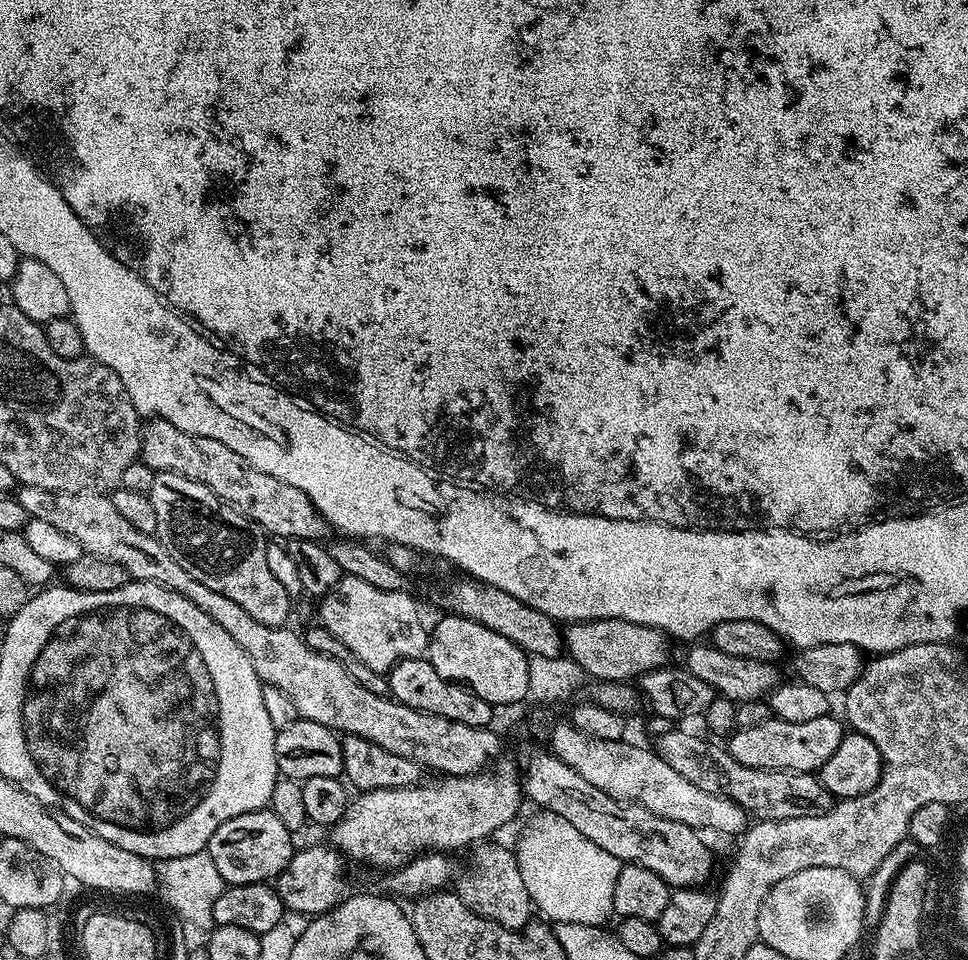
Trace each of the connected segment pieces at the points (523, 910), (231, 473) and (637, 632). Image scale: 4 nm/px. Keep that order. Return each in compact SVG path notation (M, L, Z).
M481 842L471 849L468 869L461 876L459 873L454 891L467 908L474 910L474 914L519 932L533 923L534 905L526 890L526 882L522 882L522 870L518 870L515 851L511 847L503 848L500 844L492 843L496 842Z
M152 418L140 430L140 460L156 472L173 472L202 482L219 500L231 504L247 520L263 528L269 537L321 542L329 539L328 521L302 490L250 466L242 454L234 454L230 446L222 446L222 442L214 442L214 438L191 436L170 422Z
M625 619L575 621L564 632L567 655L583 668L587 677L598 682L630 682L665 667L672 652L671 643L667 632Z

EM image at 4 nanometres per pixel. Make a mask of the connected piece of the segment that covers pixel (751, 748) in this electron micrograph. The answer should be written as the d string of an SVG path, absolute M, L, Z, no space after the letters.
M829 714L822 718L813 718L811 722L786 722L769 718L761 724L752 724L749 728L737 727L727 737L726 747L733 758L743 766L780 769L786 772L819 773L820 767L838 750L846 731L843 719L835 720Z

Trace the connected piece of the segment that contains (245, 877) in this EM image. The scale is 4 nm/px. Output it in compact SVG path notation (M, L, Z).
M261 810L238 814L238 818L222 822L222 826L214 830L206 851L210 858L214 858L214 866L218 866L218 874L222 874L225 885L262 884L275 881L292 861L292 840L293 833L282 826L281 820L273 812Z

